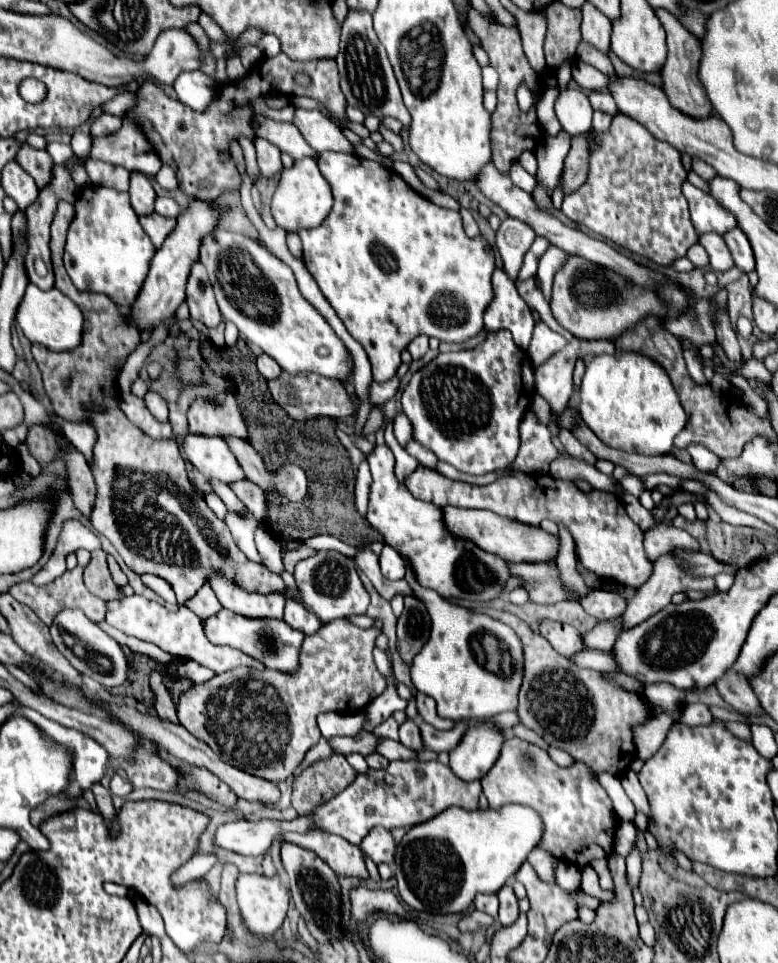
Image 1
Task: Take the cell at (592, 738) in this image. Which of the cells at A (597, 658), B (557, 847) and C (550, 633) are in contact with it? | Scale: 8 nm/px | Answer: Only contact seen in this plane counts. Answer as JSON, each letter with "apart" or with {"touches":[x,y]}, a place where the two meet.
{"A":{"touches":[585,666]},"B":{"touches":[585,764]},"C":{"touches":[552,646]}}

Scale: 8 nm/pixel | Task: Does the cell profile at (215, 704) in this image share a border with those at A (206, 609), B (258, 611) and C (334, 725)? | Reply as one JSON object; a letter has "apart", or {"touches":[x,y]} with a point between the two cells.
{"A":"apart","B":"apart","C":{"touches":[332,712]}}

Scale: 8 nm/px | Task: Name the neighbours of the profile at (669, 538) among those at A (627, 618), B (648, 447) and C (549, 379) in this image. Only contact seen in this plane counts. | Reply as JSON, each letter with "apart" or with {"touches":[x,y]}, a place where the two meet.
{"A":{"touches":[660,556]},"B":"apart","C":"apart"}

